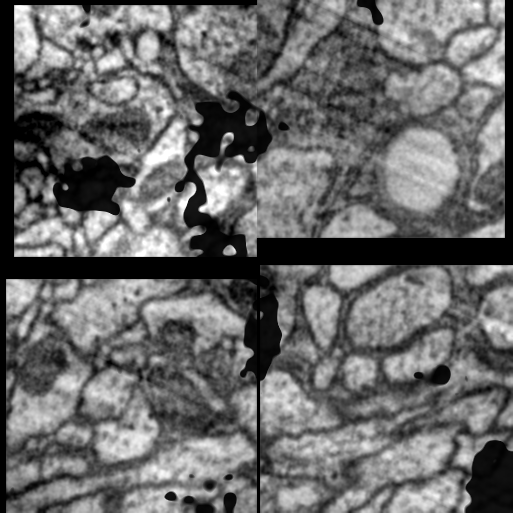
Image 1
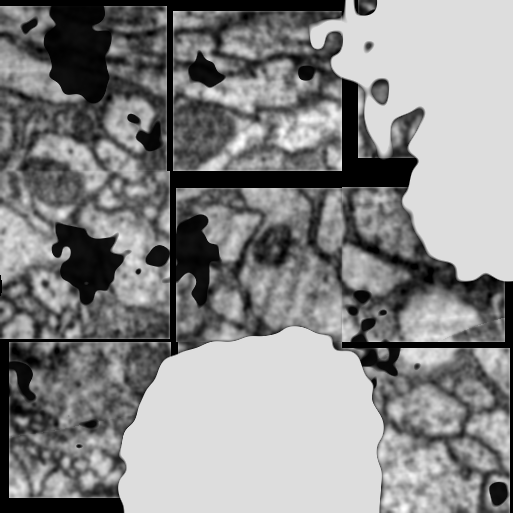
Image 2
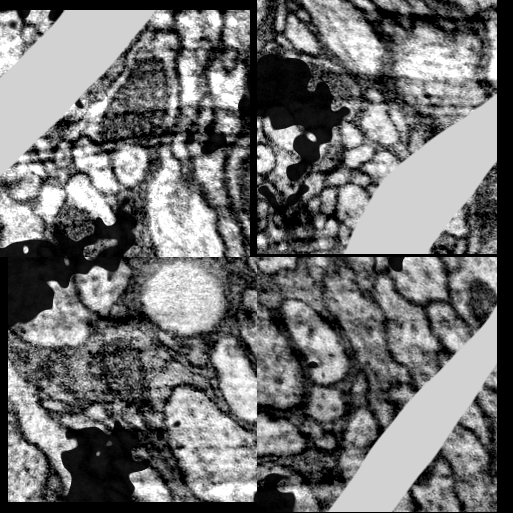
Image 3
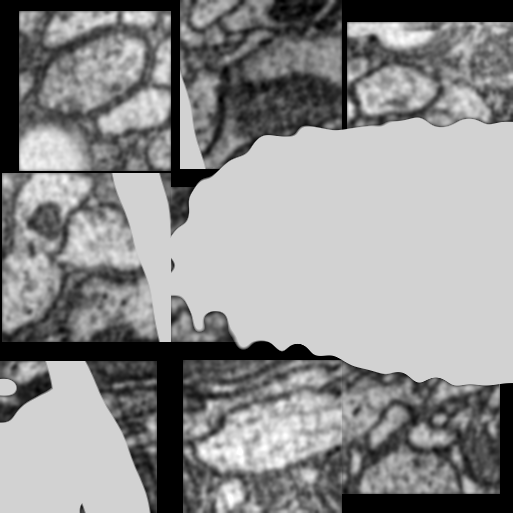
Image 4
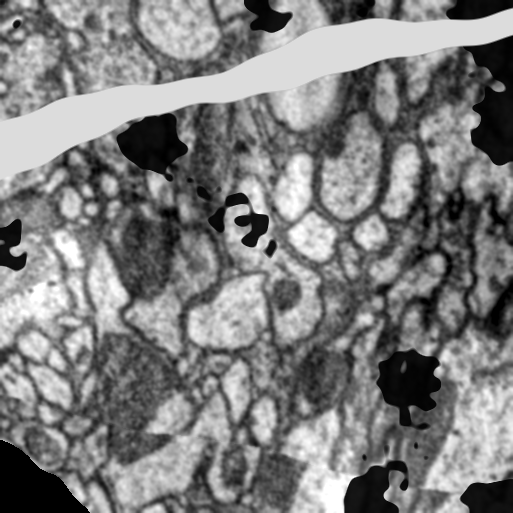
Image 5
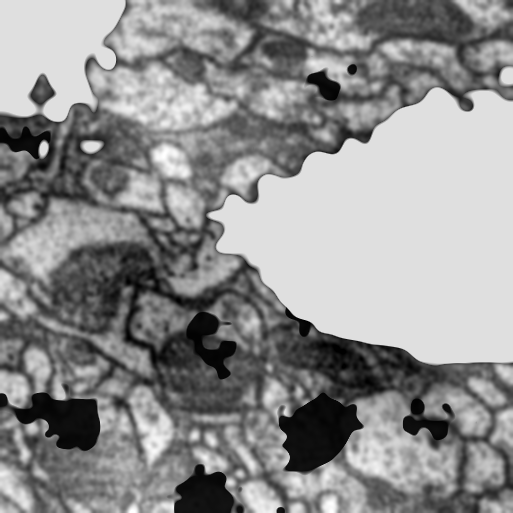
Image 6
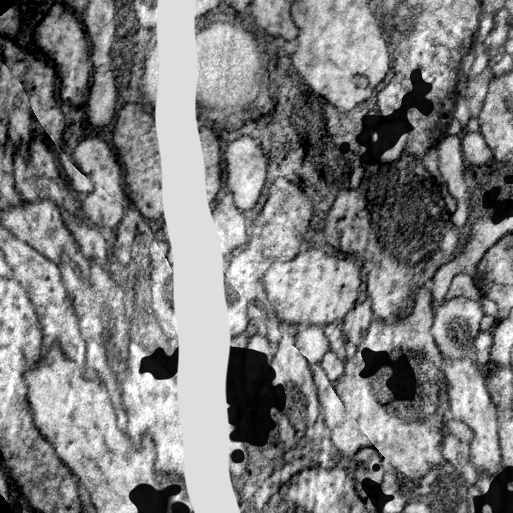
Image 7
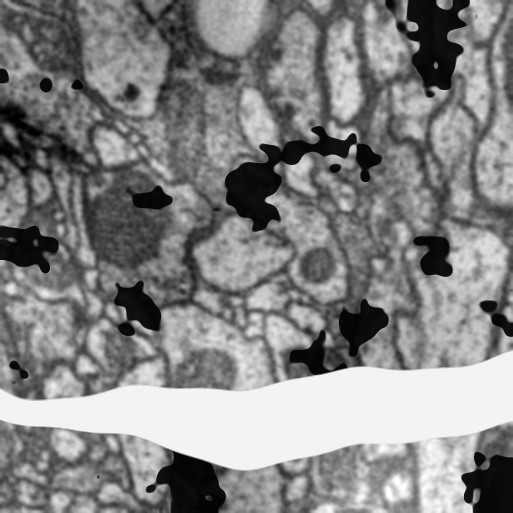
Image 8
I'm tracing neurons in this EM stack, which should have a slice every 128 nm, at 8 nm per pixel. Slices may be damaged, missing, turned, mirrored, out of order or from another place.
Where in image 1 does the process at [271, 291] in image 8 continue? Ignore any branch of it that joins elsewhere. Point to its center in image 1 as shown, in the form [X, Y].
[105, 396]

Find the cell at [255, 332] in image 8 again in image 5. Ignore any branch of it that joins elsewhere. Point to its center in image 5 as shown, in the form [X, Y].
[209, 384]

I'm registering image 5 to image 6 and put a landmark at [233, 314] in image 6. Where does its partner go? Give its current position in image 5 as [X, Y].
[201, 252]

